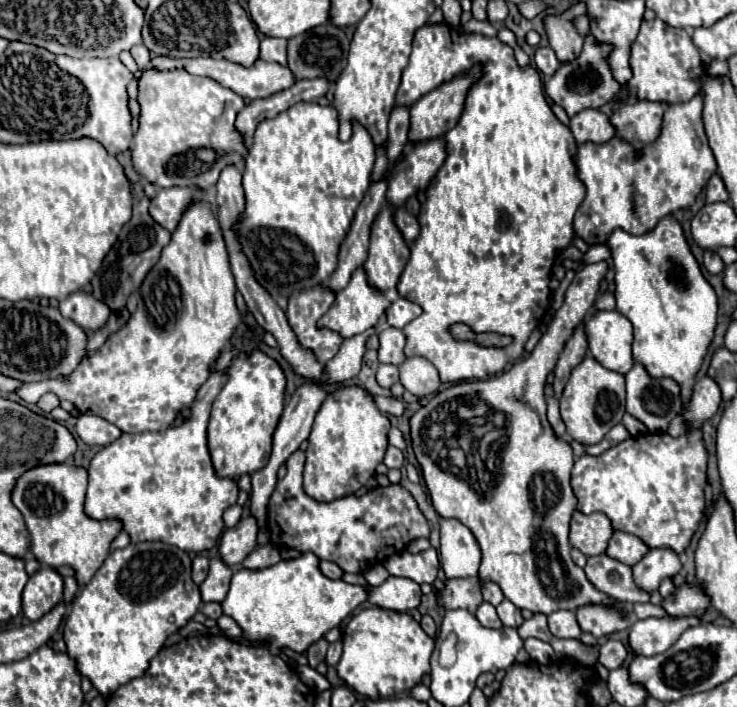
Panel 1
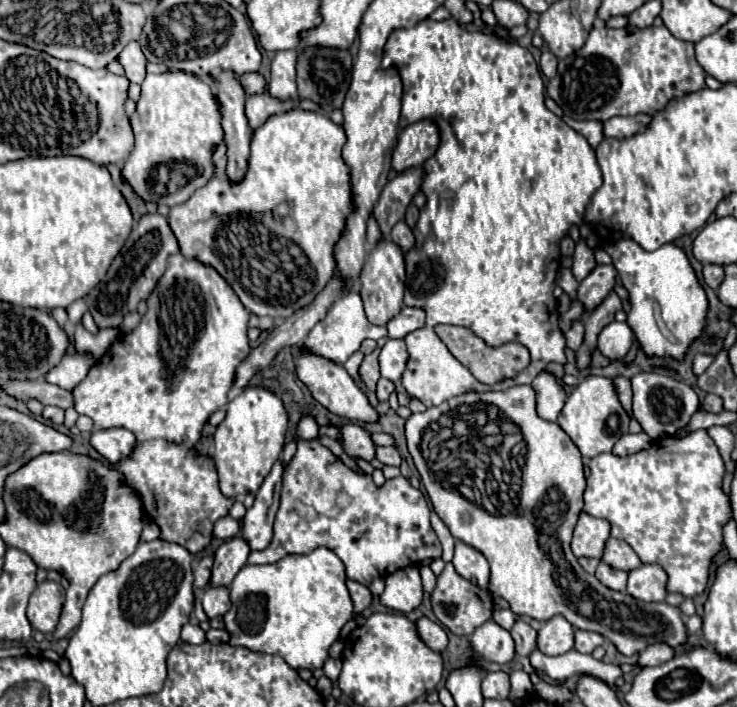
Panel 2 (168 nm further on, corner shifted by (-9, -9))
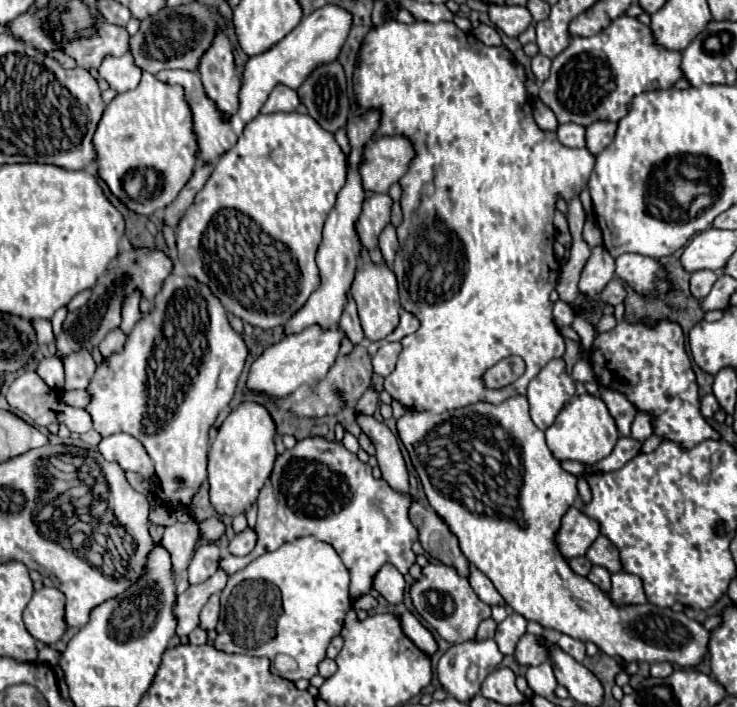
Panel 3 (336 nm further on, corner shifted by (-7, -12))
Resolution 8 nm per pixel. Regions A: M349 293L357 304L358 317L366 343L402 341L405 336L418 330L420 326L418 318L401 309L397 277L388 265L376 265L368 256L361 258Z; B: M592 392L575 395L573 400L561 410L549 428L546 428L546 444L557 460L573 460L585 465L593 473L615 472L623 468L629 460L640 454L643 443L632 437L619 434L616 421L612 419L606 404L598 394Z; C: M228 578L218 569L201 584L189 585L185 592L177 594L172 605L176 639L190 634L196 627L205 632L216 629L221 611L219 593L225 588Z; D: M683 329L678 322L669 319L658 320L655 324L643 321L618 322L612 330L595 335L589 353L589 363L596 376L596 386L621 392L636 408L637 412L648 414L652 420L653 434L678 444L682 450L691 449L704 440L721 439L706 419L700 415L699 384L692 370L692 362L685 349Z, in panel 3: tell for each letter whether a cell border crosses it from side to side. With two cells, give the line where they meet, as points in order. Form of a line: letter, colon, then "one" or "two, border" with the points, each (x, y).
A: two, border (401, 309), (398, 312), (396, 327), (385, 340)
B: two, border (621, 435), (615, 441), (610, 453), (594, 463), (590, 468)
C: two, border (218, 593), (214, 592), (199, 611), (199, 626)
D: one

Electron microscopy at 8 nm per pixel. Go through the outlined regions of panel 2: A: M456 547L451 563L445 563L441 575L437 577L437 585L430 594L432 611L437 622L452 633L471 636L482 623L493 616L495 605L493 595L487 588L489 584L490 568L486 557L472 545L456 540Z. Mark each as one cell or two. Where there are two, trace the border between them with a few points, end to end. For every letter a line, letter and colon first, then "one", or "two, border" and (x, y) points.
A: two, border (451, 562), (453, 569), (459, 576), (482, 588), (486, 588)

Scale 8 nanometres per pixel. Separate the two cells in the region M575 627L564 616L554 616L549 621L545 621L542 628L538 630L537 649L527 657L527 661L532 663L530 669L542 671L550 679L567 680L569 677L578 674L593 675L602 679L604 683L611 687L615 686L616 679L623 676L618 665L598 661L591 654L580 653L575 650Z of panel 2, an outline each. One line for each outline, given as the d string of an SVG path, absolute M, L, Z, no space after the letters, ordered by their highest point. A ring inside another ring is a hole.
M554 616L538 630L538 650L556 656L575 650L575 627L564 616Z
M538 648L527 657L527 661L532 663L530 669L542 671L550 679L567 680L569 677L578 674L593 675L602 679L604 683L611 687L615 686L616 679L623 676L618 665L598 661L591 654L580 653L572 650L562 655L545 655Z

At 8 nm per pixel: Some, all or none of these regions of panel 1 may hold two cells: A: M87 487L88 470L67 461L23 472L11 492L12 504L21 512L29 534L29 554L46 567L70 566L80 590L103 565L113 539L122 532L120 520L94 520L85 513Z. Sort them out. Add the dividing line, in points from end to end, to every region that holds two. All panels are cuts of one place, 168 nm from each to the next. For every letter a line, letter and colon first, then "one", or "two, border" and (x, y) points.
A: one

